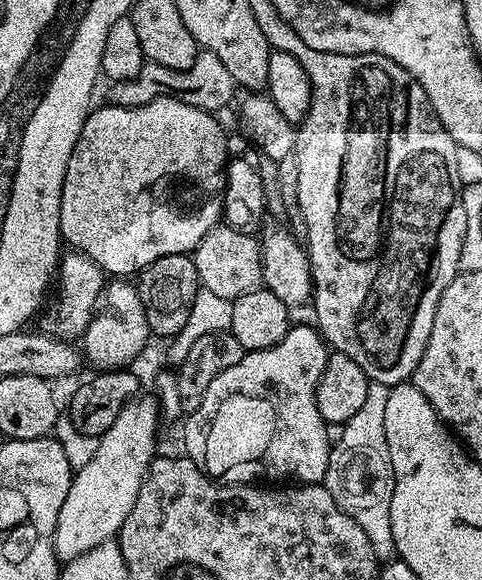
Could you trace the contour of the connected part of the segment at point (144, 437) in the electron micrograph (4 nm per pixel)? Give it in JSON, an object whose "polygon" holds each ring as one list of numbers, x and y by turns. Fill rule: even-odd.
{"polygon":[[146,394,138,395,136,398,129,401,127,406,121,408,119,418,115,418,115,422,111,422,111,430,107,430,99,438,98,449,95,450,95,454,82,469,74,471,73,481,71,486,67,490,67,498,63,498,63,506,59,506,59,518,55,522,55,534,53,535,53,549,57,552,57,559,61,562,68,562,79,558,79,554,83,554,87,550,91,550,95,546,99,546,103,542,113,540,118,535,123,526,123,522,127,518,127,514,131,514,131,506,135,506,135,498,139,494,139,490,143,486,145,477,149,474,149,469,155,459,155,453,158,451,157,448,157,418,159,419,159,404,152,395,145,396]]}

